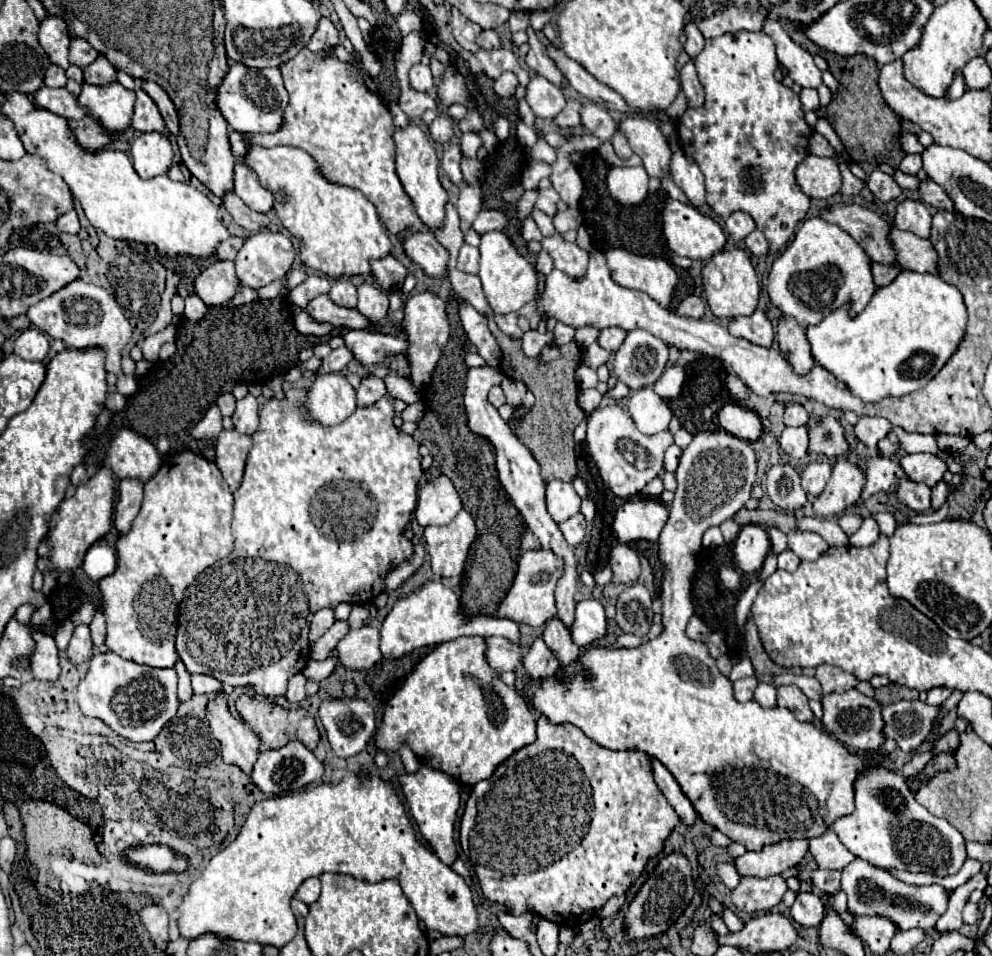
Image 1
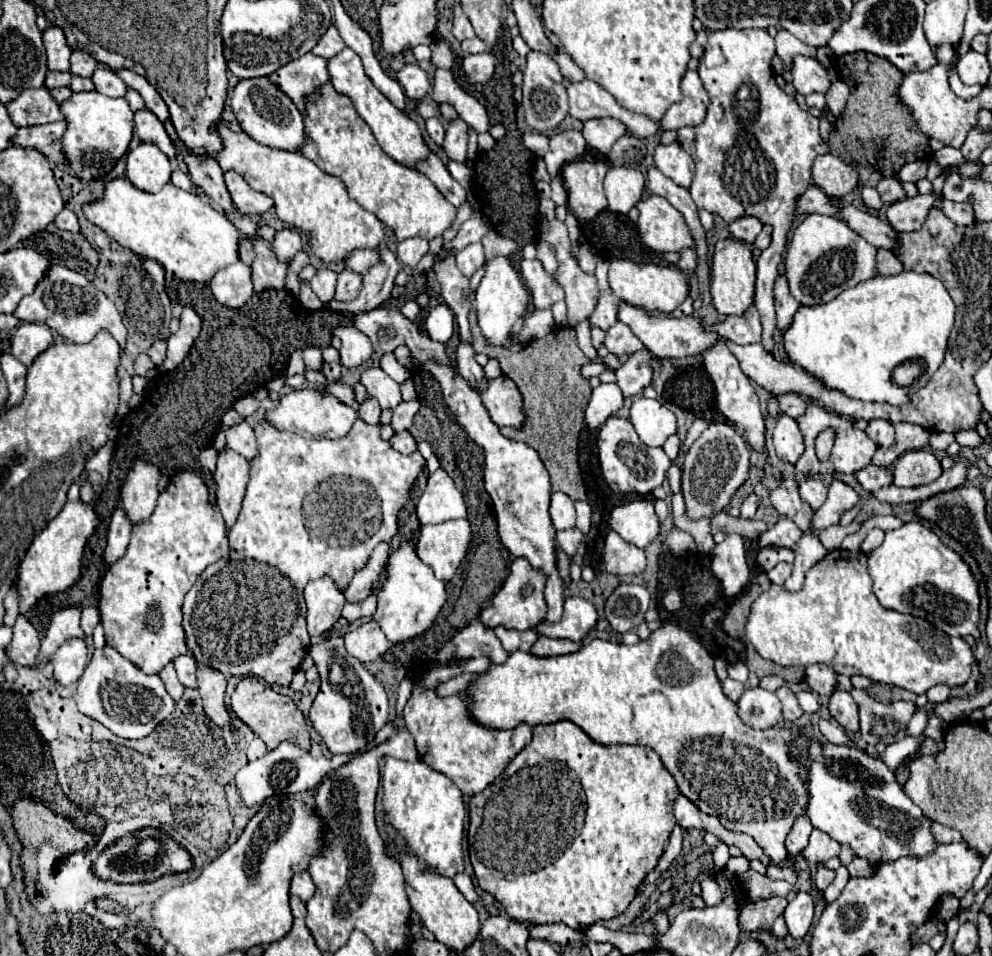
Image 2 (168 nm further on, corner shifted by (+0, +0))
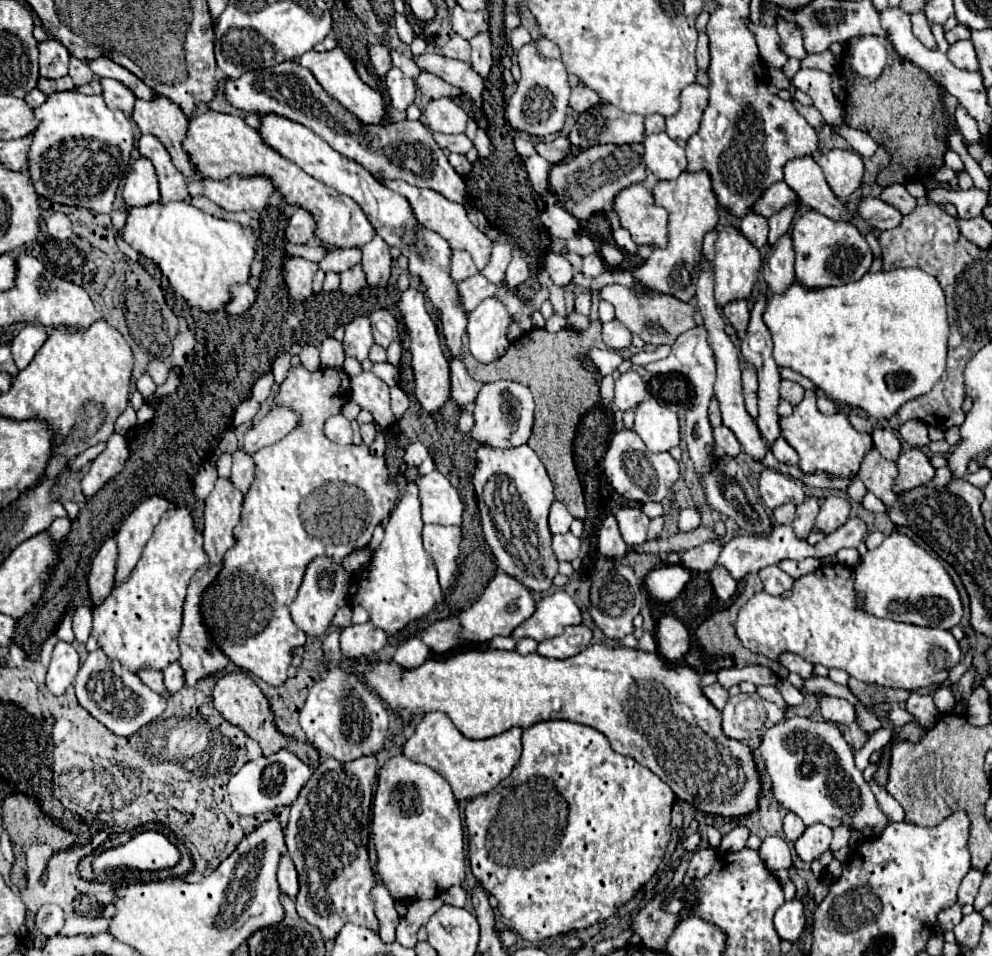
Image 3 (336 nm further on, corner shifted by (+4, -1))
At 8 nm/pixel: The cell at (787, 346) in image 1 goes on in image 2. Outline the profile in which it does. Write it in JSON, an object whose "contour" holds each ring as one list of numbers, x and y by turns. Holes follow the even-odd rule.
{"contour":[[781,274,775,282,775,310,777,310,777,328,781,332,785,332,791,324,793,314,797,312,799,302,791,296,789,288,787,288,787,278]]}

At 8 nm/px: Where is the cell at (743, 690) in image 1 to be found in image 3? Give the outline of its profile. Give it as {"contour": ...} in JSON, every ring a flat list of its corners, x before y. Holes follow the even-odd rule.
{"contour":[[713,683,713,685,709,685,709,687,703,687,703,693,705,693,705,697,707,697,717,709,723,709,725,703,727,703,727,699,729,699,729,691,727,691,725,687,721,687,719,683]]}

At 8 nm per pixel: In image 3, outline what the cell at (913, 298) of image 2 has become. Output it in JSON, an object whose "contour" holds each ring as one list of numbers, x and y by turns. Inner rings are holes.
{"contour":[[923,269,867,273,861,281,815,291,795,281,783,295,769,297,763,321,773,335,773,359,779,367,801,373,833,401,857,405,877,419,889,419,903,403,929,393,945,371,949,337,945,295,939,281],[901,375,909,381,897,381]]}

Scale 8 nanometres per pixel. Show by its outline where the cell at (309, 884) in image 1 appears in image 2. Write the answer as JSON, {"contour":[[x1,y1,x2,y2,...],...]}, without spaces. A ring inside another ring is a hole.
{"contour":[[297,872,291,878,291,894,299,896,303,902,307,902,315,894,315,884,313,884,309,872]]}

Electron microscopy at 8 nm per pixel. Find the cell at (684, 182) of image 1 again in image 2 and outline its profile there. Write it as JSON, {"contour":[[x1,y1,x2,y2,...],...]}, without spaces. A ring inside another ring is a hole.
{"contour":[[657,144,653,152,653,164,675,184,689,188,693,174,695,174,695,162,693,158,677,144]]}

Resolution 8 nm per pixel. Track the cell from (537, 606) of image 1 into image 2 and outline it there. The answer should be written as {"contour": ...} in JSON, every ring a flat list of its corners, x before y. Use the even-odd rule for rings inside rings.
{"contour":[[517,558,509,566,509,576,505,578,503,586,493,596,489,608,485,608,479,614,479,620,483,622,485,628,497,628,497,626,505,626,509,630,535,628,539,622,545,620,545,612,547,612,547,606,545,606,545,600,543,600,543,588,545,588,543,572,531,568,531,564,527,560]]}

